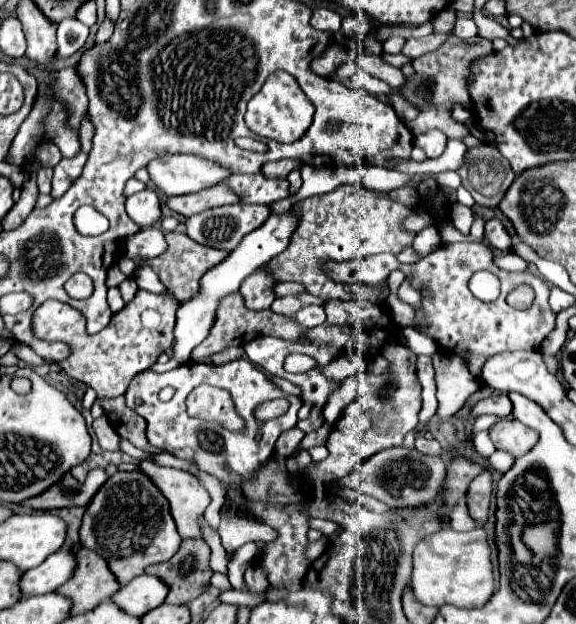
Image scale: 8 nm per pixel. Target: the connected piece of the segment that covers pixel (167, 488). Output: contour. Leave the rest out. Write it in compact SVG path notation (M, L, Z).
M142 460L136 470L142 470L142 474L146 474L148 478L154 478L154 486L158 486L158 490L162 490L162 494L166 494L166 500L170 502L170 514L176 522L180 538L182 540L200 540L202 538L202 526L200 526L198 518L204 514L206 506L210 504L208 492L204 490L200 480L196 476L192 476L190 472L158 466L158 464L148 462L148 460Z

